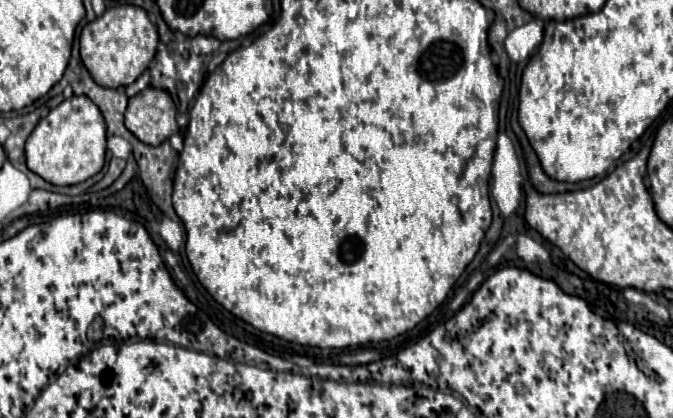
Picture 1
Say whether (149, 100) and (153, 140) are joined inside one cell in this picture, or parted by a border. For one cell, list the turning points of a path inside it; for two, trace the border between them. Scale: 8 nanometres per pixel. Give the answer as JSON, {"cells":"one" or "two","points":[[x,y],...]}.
{"cells":"one","points":[[146,120]]}

